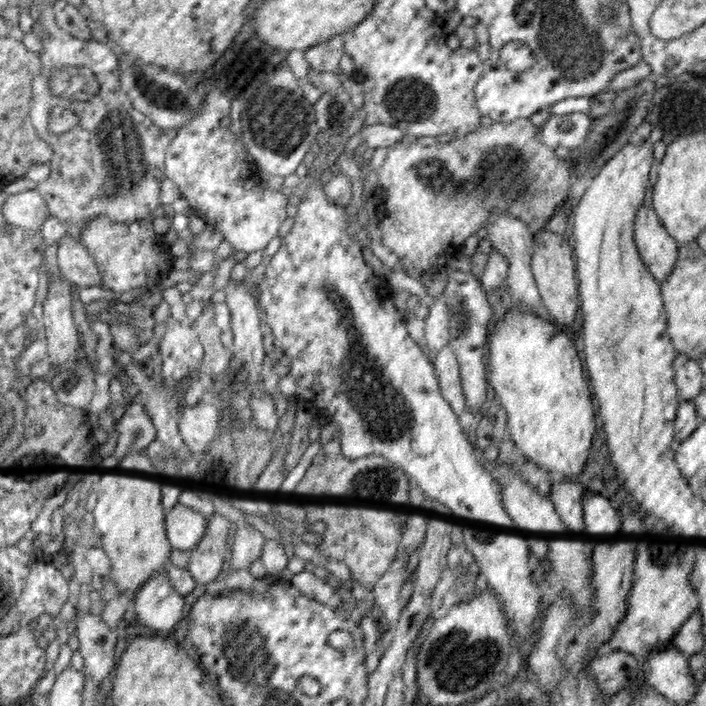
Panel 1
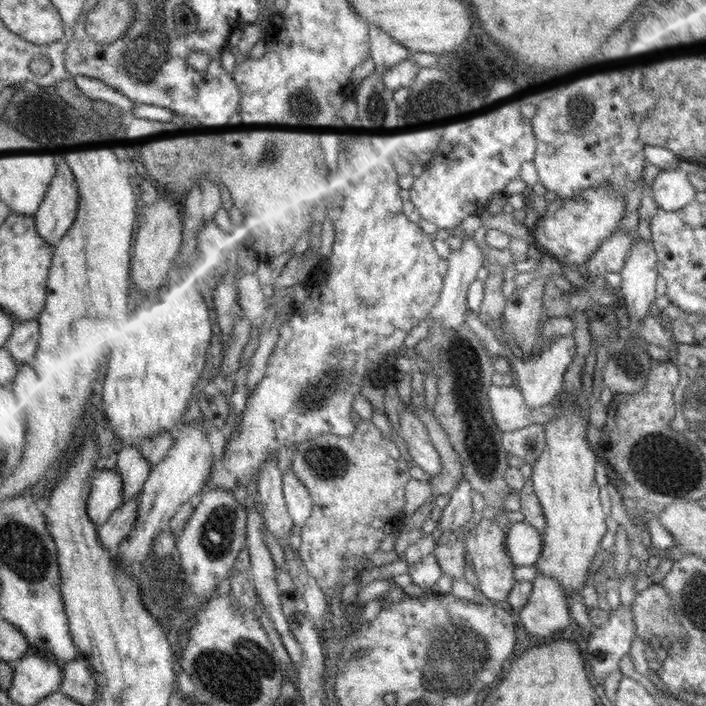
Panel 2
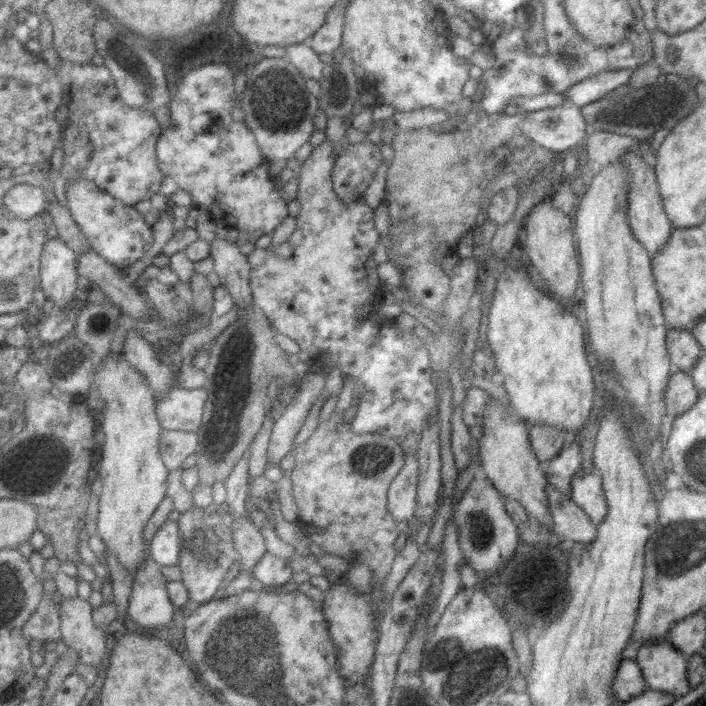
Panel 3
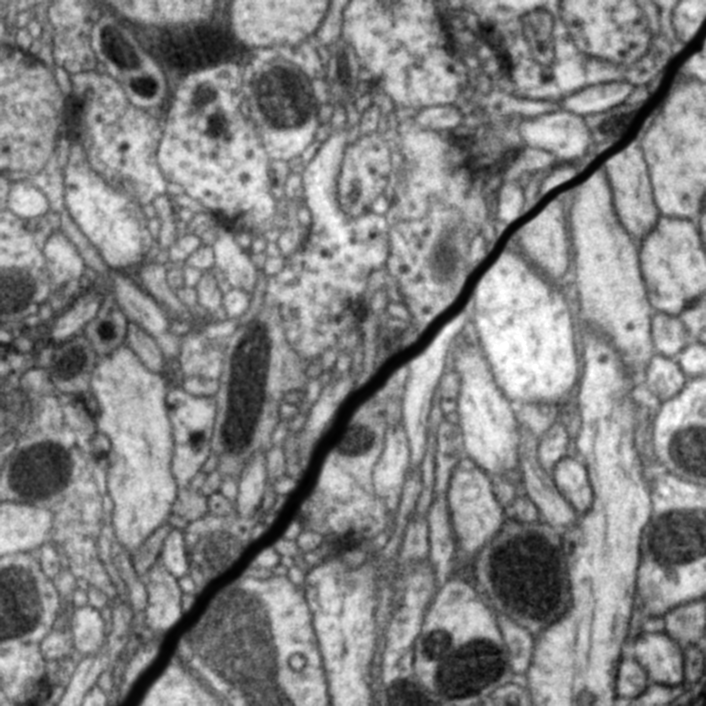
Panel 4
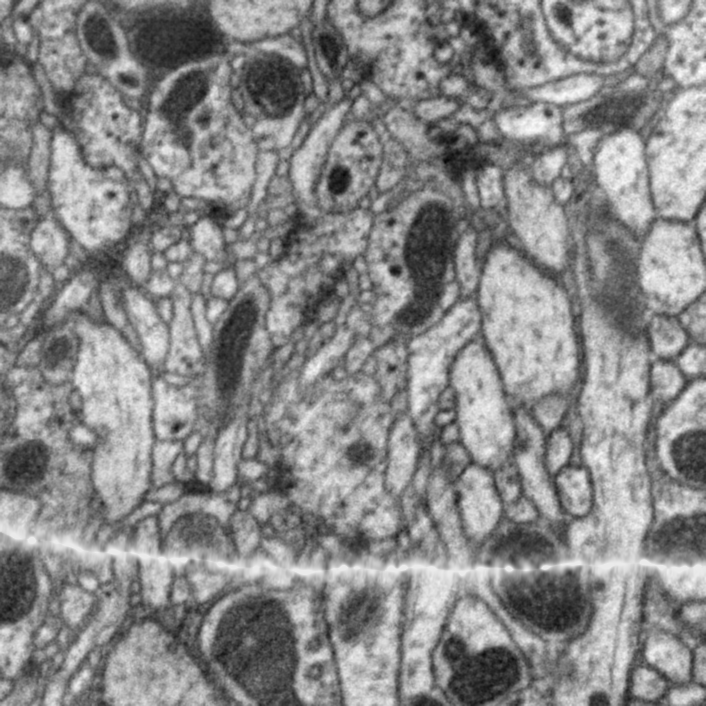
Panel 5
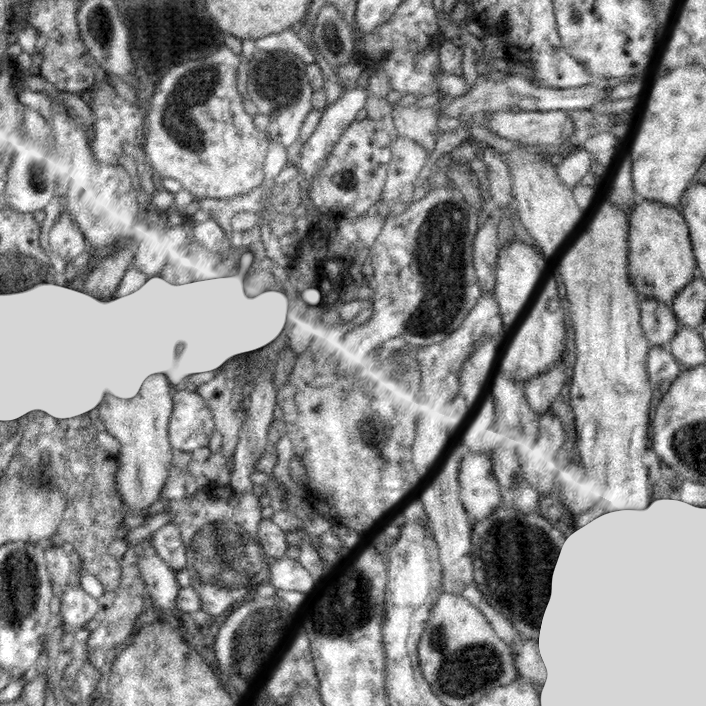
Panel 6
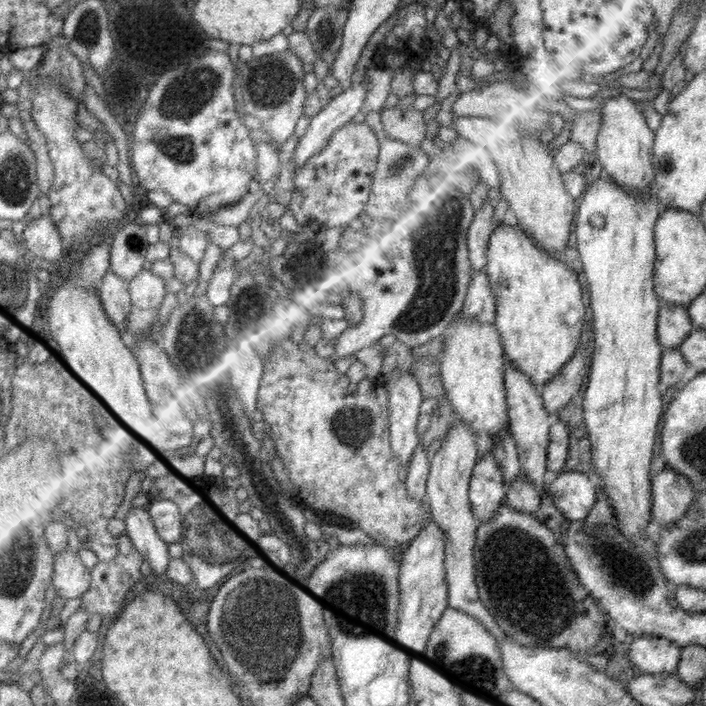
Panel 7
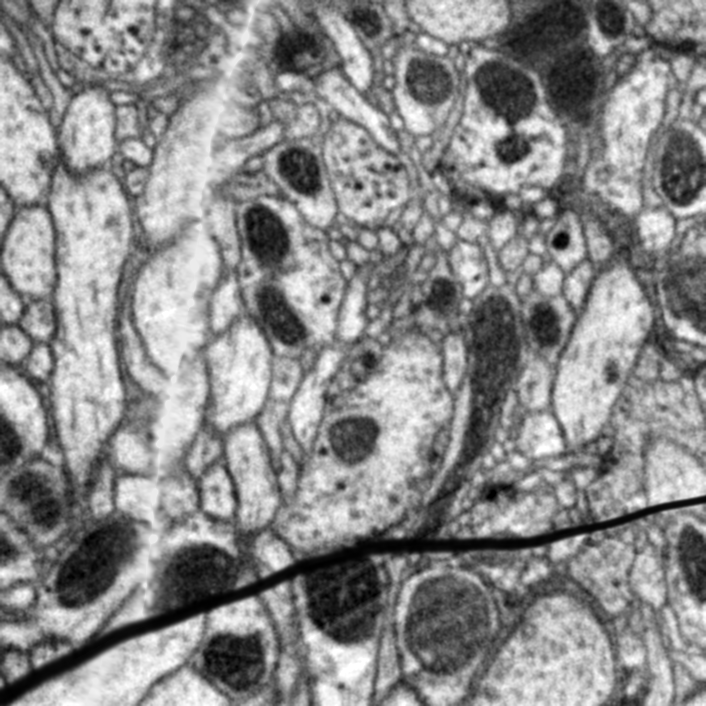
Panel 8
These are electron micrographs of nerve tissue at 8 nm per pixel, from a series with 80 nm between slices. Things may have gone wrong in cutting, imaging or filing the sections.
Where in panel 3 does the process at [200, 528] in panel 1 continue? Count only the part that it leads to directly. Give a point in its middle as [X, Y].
[165, 549]

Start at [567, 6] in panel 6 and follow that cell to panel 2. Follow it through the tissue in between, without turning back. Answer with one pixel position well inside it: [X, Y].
[111, 19]

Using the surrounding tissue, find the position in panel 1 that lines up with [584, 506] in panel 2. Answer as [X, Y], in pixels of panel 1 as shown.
[116, 491]

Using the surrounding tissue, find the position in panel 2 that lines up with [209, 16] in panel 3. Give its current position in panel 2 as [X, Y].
[504, 25]

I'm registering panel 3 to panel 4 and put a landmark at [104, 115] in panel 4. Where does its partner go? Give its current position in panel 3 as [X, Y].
[100, 111]

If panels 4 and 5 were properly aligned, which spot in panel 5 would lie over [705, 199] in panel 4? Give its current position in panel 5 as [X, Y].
[705, 205]

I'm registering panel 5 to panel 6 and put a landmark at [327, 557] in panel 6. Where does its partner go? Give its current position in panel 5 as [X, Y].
[296, 543]

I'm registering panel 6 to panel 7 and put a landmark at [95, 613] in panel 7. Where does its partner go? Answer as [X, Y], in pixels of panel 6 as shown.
[97, 637]

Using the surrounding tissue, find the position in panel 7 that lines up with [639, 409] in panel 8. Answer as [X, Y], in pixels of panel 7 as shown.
[69, 389]

